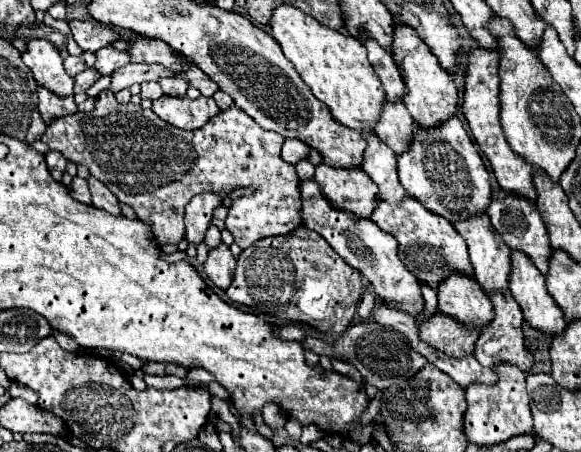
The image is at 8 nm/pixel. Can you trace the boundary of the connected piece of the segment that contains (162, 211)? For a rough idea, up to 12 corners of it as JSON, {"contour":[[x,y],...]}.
{"contour":[[101,92],[41,140],[159,244],[201,192],[255,186],[241,248],[301,226],[285,138],[237,106],[179,130]]}

